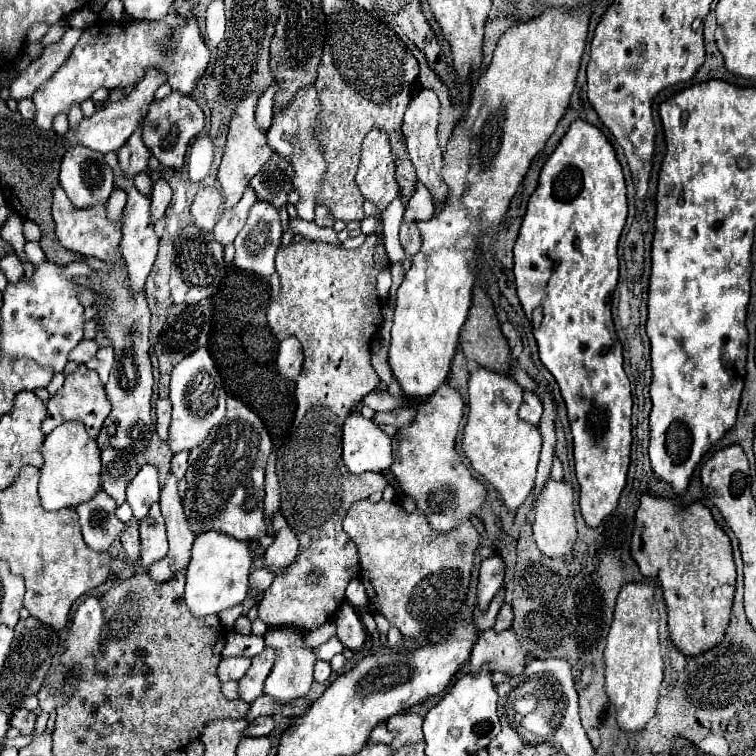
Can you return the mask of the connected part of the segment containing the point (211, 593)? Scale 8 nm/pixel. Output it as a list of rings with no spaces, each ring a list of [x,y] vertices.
[[[209,530],[205,534],[197,534],[191,548],[191,562],[187,566],[187,582],[185,582],[185,602],[195,616],[219,614],[235,604],[241,604],[249,590],[249,574],[251,574],[251,550],[249,542],[241,542],[237,538],[229,538],[227,534]]]

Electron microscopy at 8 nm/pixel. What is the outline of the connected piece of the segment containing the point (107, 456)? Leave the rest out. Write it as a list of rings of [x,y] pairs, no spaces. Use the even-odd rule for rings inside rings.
[[[103,448],[101,450],[103,470],[101,470],[101,488],[115,498],[117,506],[125,502],[125,488],[139,472],[139,464],[135,454],[129,454],[125,450],[113,450]]]

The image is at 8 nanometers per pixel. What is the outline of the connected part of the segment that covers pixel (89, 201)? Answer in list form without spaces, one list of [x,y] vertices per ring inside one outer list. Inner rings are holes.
[[[77,144],[61,160],[59,184],[77,208],[87,208],[109,198],[113,192],[113,172],[105,162],[105,154]]]

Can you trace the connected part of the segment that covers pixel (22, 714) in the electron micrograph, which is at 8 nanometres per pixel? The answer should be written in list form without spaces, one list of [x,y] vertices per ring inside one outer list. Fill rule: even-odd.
[[[17,710],[17,712],[13,712],[13,718],[11,718],[11,726],[15,726],[15,728],[19,728],[21,730],[21,734],[31,734],[33,732],[33,728],[35,728],[35,714],[33,712],[29,712],[29,710]]]

